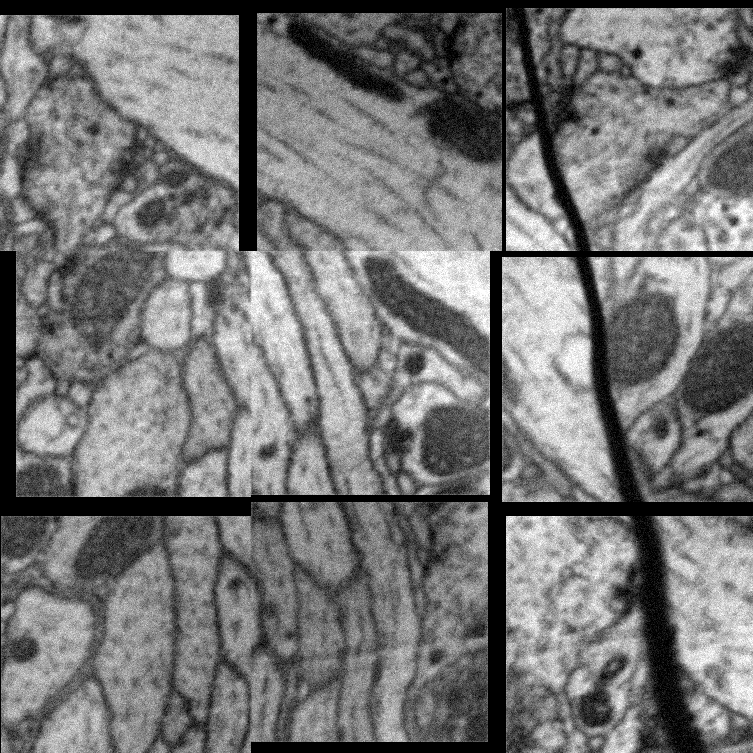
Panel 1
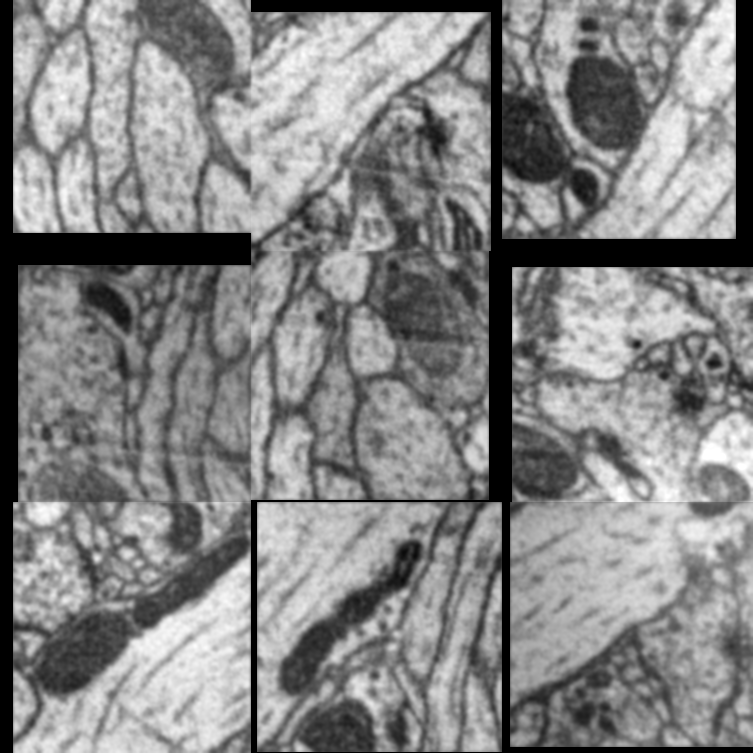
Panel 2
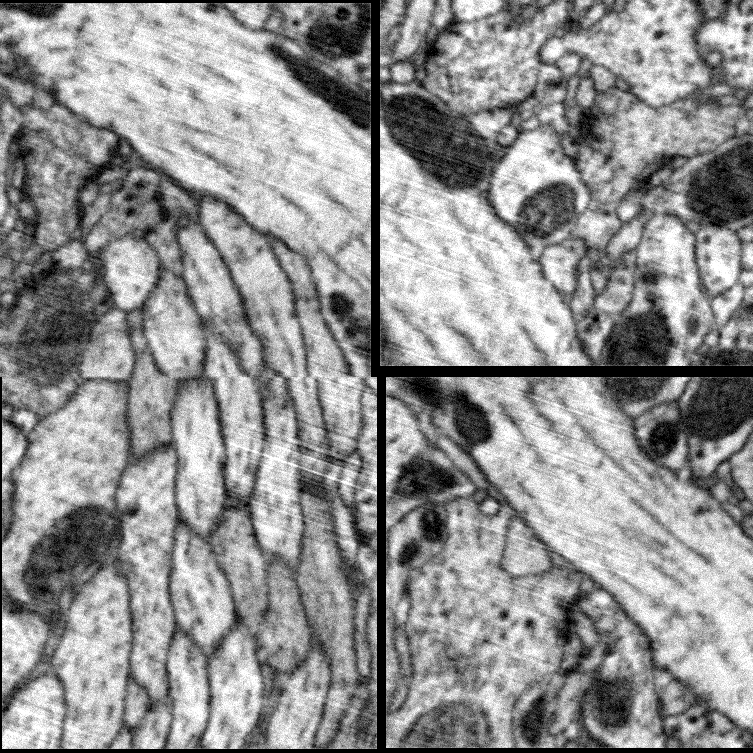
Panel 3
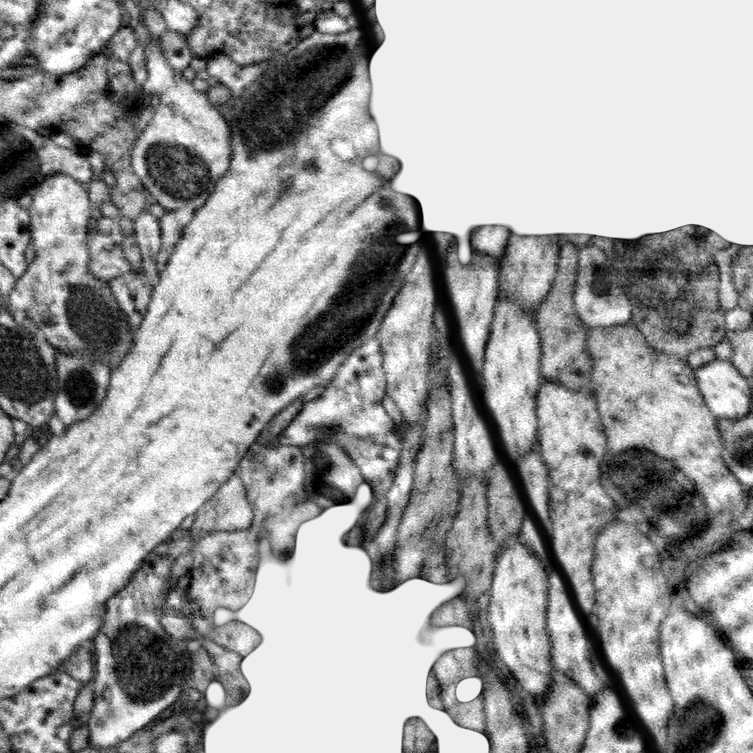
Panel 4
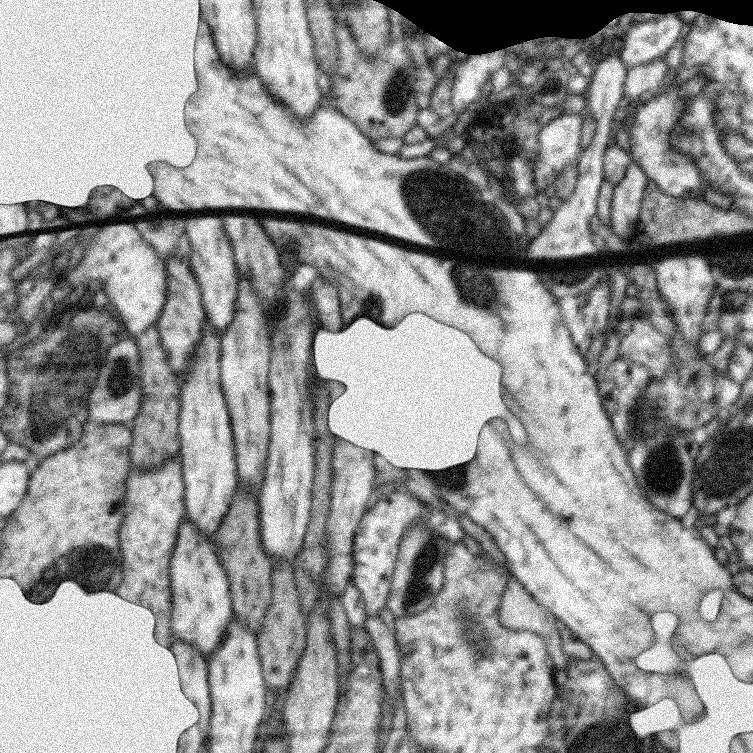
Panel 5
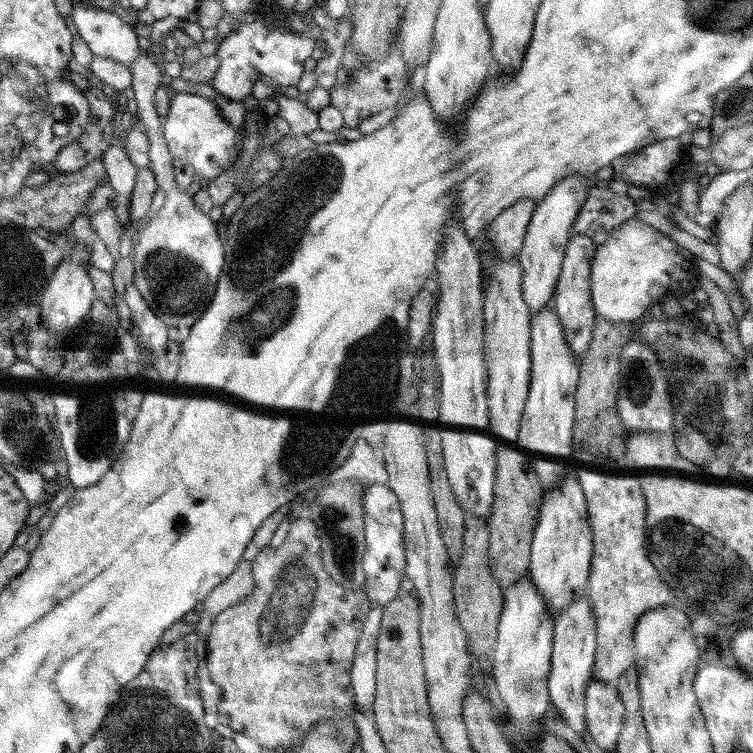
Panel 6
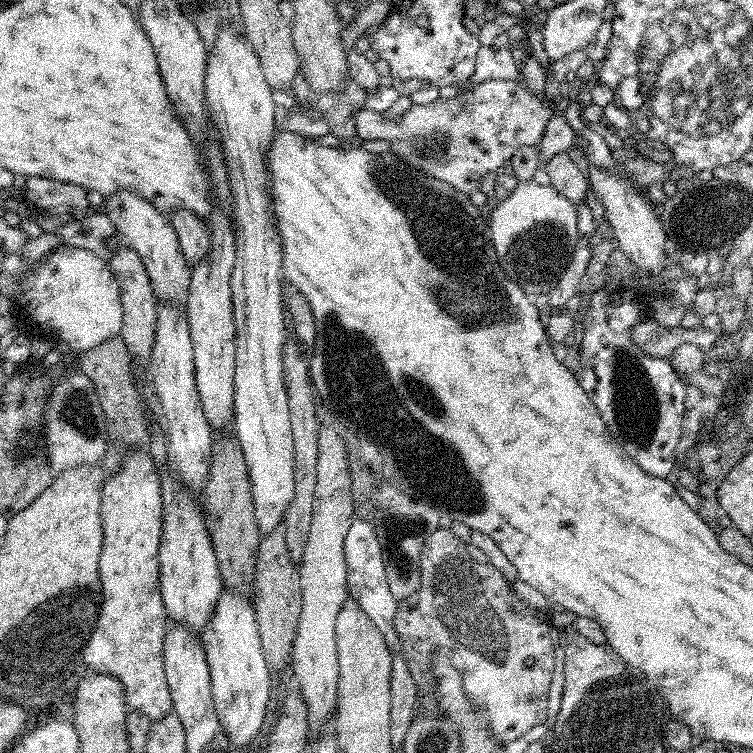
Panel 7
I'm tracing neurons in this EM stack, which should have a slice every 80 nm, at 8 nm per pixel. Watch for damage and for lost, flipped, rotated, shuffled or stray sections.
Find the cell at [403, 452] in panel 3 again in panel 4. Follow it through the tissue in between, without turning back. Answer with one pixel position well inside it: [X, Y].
[348, 411]

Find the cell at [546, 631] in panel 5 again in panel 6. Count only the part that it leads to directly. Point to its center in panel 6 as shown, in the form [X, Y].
[239, 586]

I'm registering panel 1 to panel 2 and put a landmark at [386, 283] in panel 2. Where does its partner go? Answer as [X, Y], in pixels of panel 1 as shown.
[142, 263]

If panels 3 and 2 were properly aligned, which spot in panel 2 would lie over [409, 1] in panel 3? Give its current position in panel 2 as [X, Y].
[108, 514]

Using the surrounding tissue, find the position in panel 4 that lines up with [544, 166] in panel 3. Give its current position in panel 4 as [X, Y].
[183, 127]

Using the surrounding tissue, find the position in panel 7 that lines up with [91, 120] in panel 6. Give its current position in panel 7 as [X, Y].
[604, 95]

